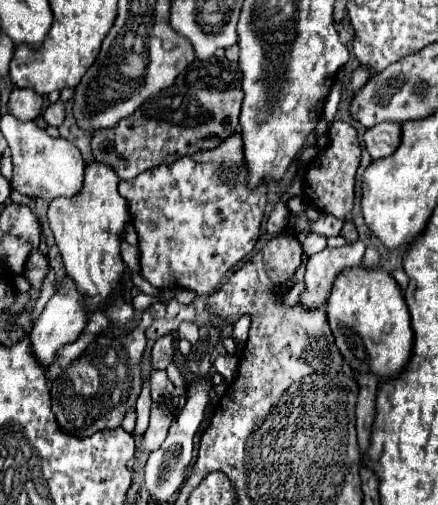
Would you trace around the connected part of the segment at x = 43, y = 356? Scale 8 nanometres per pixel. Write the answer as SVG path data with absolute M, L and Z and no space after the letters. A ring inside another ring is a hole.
M66 275L62 285L56 289L56 293L52 295L52 299L46 303L42 315L38 317L34 329L32 329L32 349L36 359L42 363L42 367L48 367L56 355L58 349L70 341L76 341L80 337L80 333L86 327L86 317L84 317L84 309L80 309L80 293L76 293L76 285L72 285L72 279Z

